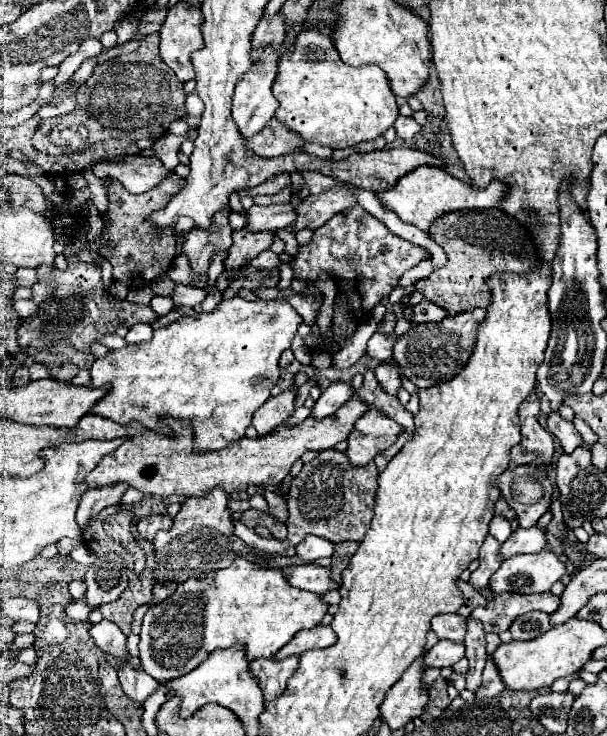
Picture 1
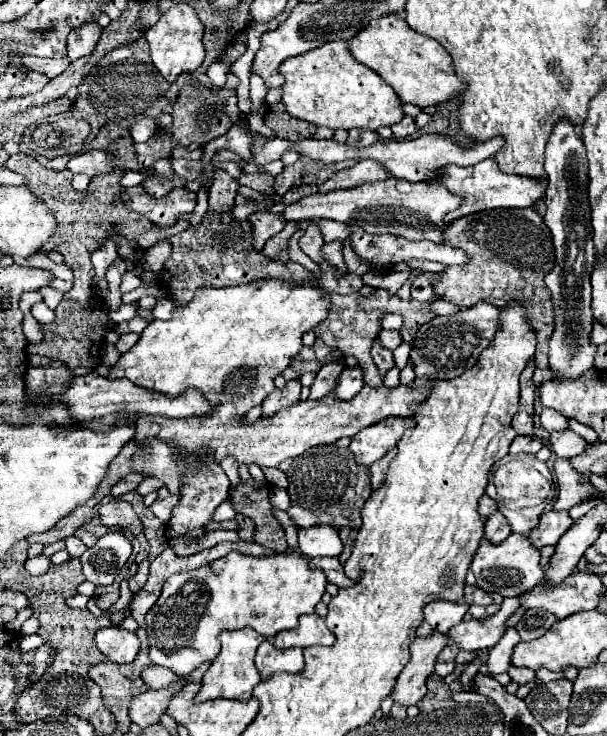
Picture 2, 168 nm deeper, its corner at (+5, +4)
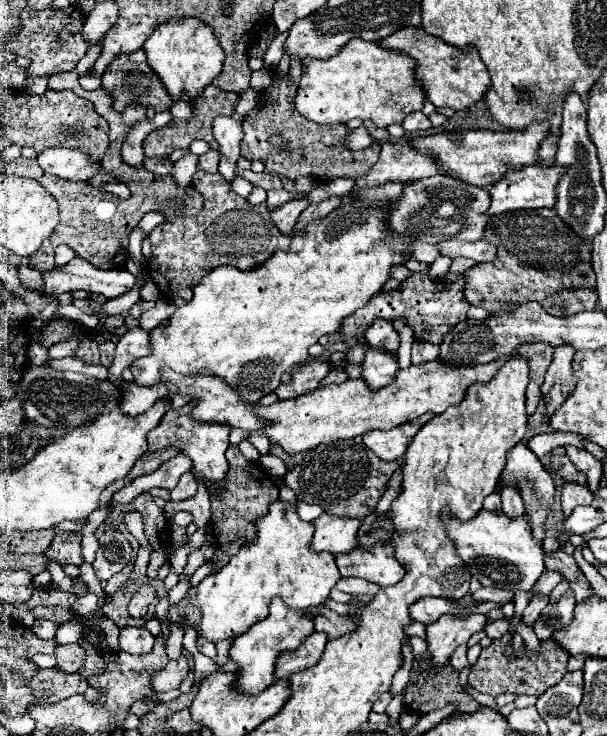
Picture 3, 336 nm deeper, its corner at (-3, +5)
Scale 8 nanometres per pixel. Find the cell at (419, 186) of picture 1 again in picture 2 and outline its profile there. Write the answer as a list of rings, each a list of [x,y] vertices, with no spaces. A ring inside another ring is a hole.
[[[484,159],[484,161],[480,161],[472,167],[450,165],[444,171],[444,175],[438,179],[438,183],[442,183],[452,193],[456,193],[464,199],[464,203],[456,211],[452,211],[452,213],[448,213],[448,217],[444,217],[446,223],[456,221],[456,219],[460,219],[464,215],[470,215],[470,213],[478,213],[478,211],[532,207],[536,201],[540,201],[544,197],[544,189],[546,189],[546,179],[532,179],[532,177],[502,173],[494,159]]]

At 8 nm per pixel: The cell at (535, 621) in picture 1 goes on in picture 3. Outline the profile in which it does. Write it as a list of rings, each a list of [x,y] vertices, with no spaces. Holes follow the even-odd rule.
[[[568,590],[558,602],[548,604],[548,608],[544,608],[544,612],[540,614],[540,620],[536,620],[534,624],[534,632],[538,640],[548,640],[552,632],[564,628],[574,616],[574,606],[576,606],[576,600],[572,590]]]

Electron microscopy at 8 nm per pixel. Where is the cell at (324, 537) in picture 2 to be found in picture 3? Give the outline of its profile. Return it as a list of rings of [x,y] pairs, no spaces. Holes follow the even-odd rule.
[[[322,514],[314,520],[314,536],[310,548],[314,552],[330,552],[342,554],[352,552],[356,548],[356,534],[360,528],[360,520],[356,518],[338,518]]]

